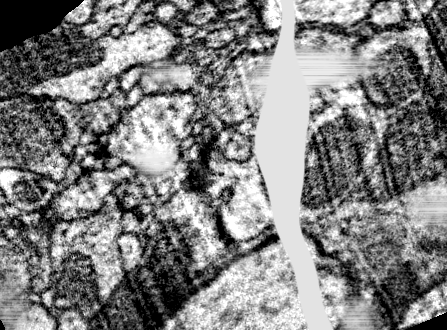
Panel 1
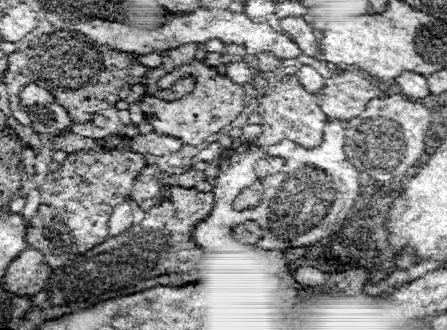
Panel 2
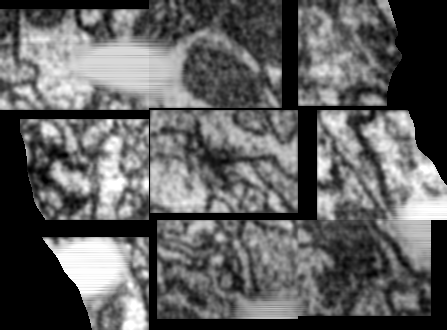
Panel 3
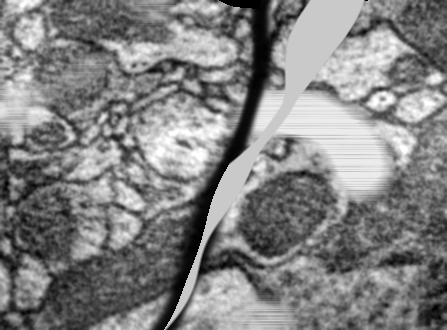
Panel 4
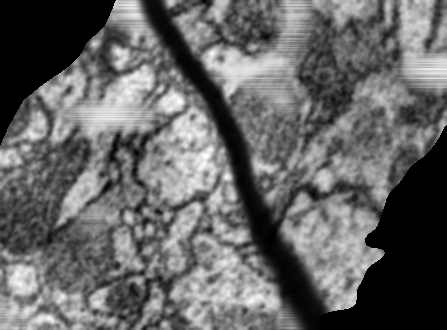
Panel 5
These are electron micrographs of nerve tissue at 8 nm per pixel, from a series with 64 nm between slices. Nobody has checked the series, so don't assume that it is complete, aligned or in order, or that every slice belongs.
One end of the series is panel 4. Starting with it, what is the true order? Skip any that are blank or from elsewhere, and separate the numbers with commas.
4, 1, 5, 2, 3

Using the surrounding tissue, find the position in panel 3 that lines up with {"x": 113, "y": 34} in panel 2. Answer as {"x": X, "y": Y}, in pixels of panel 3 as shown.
{"x": 134, "y": 326}

